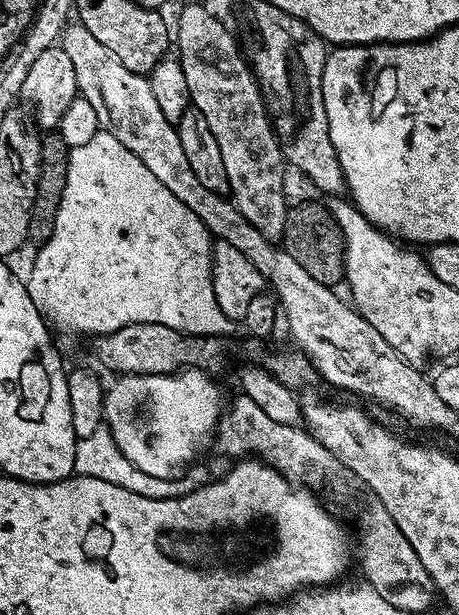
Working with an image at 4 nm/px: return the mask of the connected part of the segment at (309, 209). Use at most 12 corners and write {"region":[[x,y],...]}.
{"region":[[313,200],[294,203],[281,240],[323,286],[344,281],[347,236]]}

